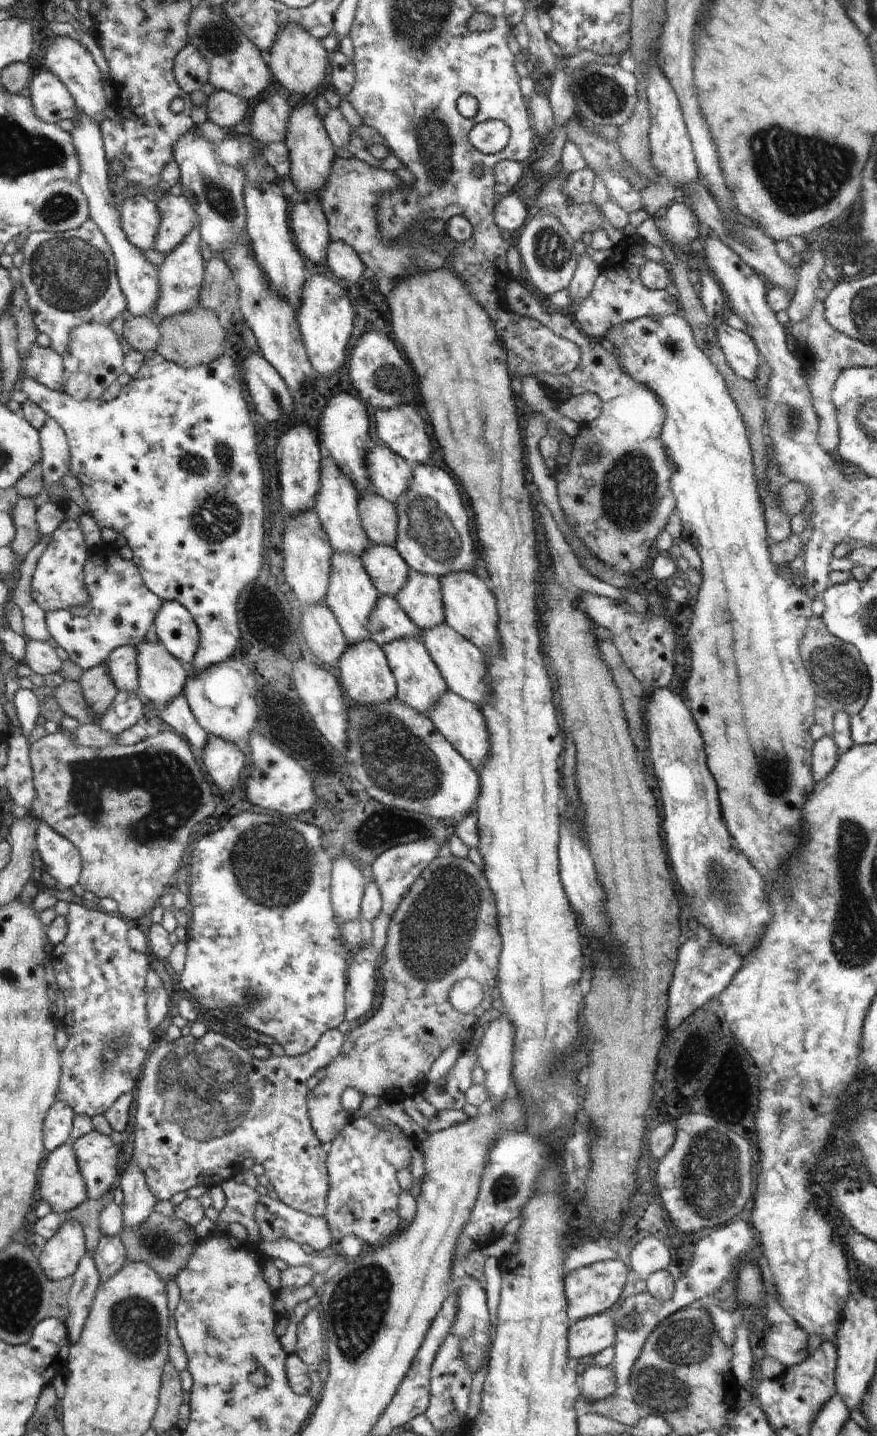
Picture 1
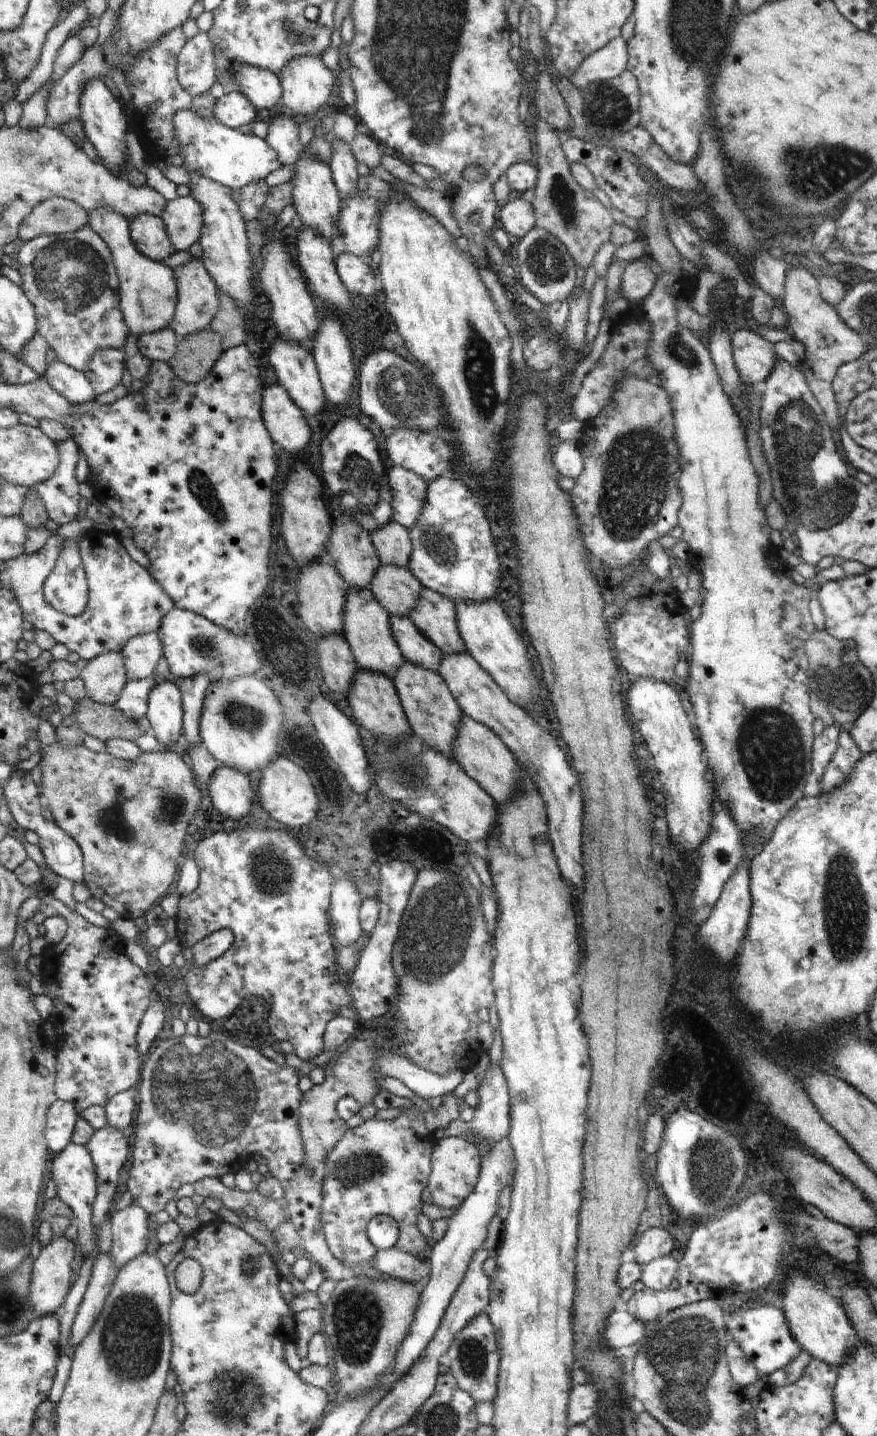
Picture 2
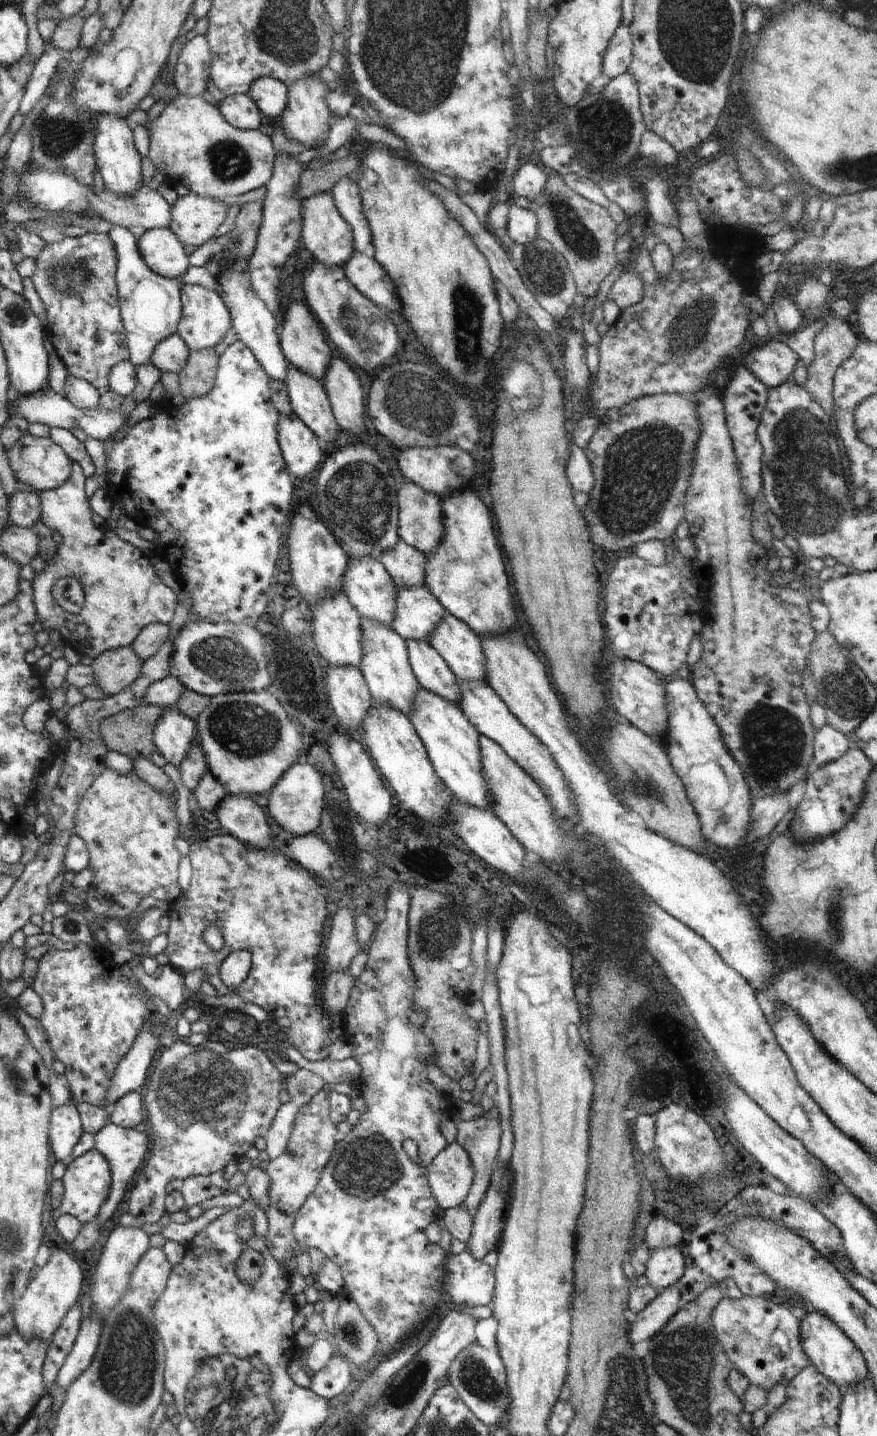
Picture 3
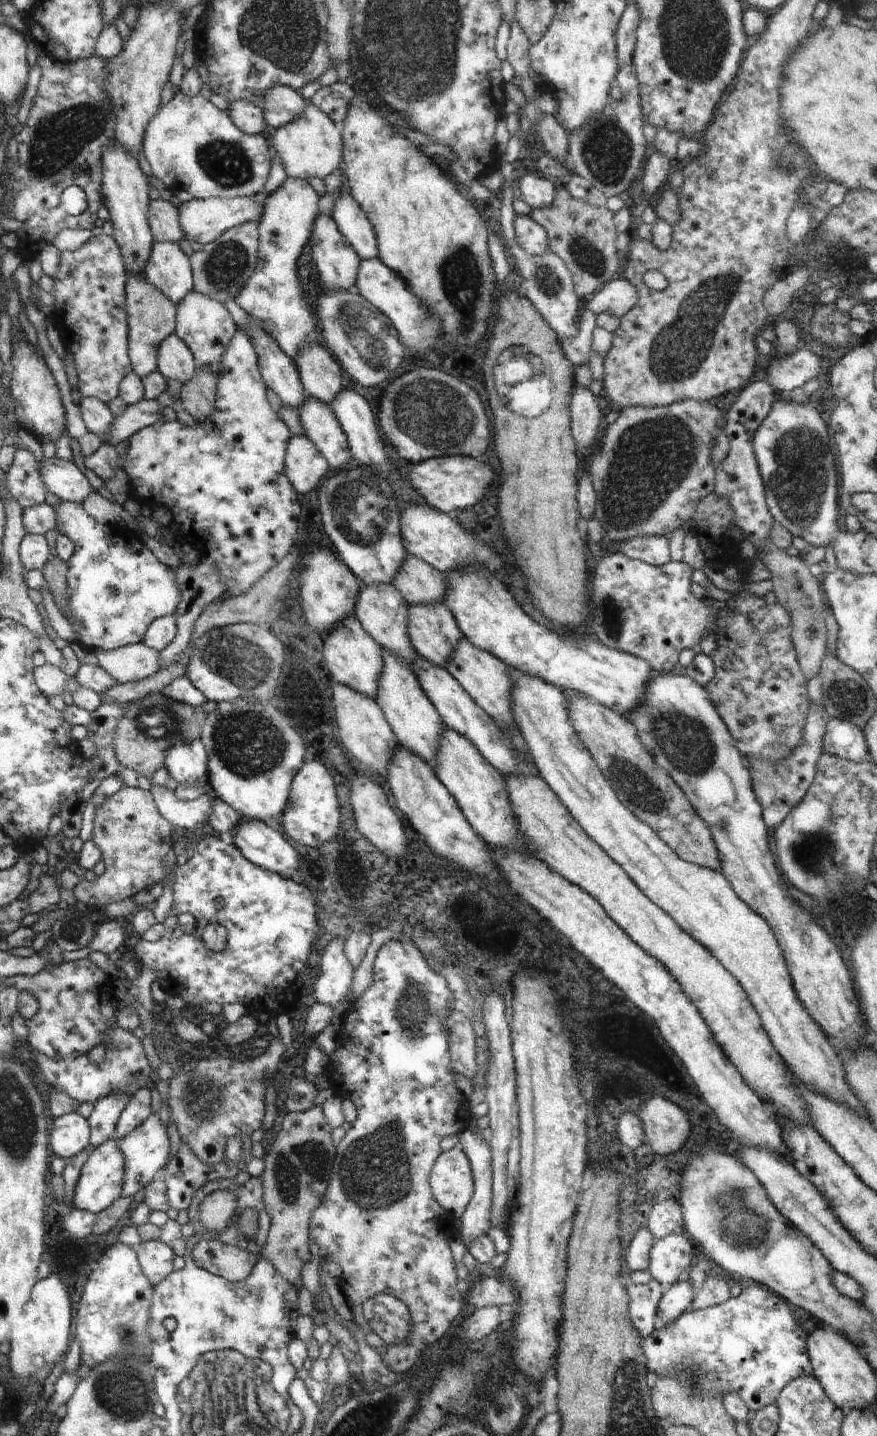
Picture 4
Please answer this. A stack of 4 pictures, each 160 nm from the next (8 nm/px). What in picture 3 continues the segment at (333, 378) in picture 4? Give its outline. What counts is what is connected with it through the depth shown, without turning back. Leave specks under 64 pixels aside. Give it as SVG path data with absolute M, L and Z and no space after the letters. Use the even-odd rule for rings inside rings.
M298 300L290 302L290 306L284 314L284 324L279 328L278 334L280 347L289 364L322 382L324 374L326 374L326 368L328 368L328 362L330 362L330 358L333 357L334 353L328 346L328 338L325 332L309 308L306 307L306 304L302 304Z

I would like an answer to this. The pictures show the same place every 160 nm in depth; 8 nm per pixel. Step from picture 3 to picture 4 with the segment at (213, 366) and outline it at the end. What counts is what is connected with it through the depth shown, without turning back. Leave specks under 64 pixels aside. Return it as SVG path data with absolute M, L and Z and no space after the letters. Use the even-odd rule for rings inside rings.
M200 367L182 386L180 400L182 407L188 412L196 422L212 418L214 402L218 396L216 376L208 370L208 367Z

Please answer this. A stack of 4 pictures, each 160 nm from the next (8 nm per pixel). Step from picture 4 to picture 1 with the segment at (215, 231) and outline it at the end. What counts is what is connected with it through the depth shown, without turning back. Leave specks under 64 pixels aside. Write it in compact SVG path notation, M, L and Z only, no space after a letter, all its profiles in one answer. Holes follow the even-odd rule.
M166 194L156 205L160 222L153 249L167 254L193 229L199 216L184 195Z

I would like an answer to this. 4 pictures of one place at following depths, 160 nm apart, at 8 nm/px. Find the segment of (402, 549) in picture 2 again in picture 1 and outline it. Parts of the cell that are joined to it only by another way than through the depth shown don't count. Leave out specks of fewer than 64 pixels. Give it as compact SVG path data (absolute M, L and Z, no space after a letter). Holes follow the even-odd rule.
M378 493L358 494L357 511L370 542L393 547L397 533L394 504Z

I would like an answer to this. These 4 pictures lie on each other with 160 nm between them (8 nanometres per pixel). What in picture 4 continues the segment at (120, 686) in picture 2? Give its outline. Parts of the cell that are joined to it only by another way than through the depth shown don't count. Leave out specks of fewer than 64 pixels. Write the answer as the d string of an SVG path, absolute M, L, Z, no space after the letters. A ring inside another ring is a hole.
M143 643L130 644L118 649L90 650L98 659L98 666L117 684L127 684L152 676L160 669L160 654Z

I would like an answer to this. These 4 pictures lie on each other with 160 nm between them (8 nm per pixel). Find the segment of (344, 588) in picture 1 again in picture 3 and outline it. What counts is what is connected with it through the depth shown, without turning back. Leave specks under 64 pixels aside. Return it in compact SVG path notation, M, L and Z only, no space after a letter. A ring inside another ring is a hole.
M362 617L360 625L362 657L359 670L371 696L410 718L410 706L420 686L409 664L406 642L391 627L382 625L379 621Z

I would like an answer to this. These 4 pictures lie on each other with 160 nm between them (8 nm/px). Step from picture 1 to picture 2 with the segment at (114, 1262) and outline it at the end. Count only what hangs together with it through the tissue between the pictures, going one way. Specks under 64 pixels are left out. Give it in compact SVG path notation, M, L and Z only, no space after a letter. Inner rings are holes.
M100 1252L96 1262L94 1262L92 1278L90 1278L88 1288L73 1322L70 1340L72 1347L67 1354L69 1358L74 1358L74 1352L76 1352L78 1344L84 1340L86 1334L90 1334L100 1310L104 1308L106 1298L112 1290L116 1276L116 1268L114 1268L110 1253Z

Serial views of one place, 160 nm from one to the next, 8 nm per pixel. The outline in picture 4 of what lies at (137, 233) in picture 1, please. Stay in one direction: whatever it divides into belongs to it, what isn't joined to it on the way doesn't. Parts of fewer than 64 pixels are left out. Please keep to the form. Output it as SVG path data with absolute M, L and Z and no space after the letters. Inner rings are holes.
M155 242L143 276L154 290L160 290L174 306L193 291L193 274L189 258L177 244Z

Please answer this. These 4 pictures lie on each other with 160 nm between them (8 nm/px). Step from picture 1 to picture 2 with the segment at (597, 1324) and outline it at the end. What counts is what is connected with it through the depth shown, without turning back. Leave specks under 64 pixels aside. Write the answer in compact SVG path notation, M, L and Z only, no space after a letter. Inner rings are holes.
M612 1312L606 1318L604 1342L610 1349L637 1345L648 1332L648 1322L642 1322L626 1312Z

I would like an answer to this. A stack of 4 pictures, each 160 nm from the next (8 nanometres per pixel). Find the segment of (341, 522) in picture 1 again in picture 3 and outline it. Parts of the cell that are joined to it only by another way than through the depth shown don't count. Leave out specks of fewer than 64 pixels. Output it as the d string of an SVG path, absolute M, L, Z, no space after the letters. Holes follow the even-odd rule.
M369 555L350 557L342 578L341 590L361 618L373 619L391 627L391 623L394 622L394 610L396 610L394 598L398 590L384 566L376 558Z

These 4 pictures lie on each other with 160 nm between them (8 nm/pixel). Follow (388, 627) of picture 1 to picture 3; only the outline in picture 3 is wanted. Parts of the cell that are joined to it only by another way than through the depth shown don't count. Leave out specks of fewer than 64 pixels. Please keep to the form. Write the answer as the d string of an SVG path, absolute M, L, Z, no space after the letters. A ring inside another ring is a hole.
M406 640L408 659L418 685L460 709L460 686L448 664L424 640Z

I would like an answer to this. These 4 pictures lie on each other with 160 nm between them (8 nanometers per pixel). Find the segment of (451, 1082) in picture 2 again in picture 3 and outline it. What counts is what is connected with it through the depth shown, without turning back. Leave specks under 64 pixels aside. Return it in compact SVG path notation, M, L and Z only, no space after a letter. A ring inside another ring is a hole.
M293 1046L287 1049L287 1054L292 1063L295 1063L299 1068L310 1070L329 1085L349 1083L360 1076L360 1064L354 1057L342 1061L330 1060L327 1057L325 1060L312 1063L305 1060Z

